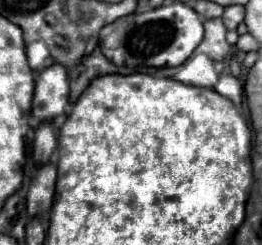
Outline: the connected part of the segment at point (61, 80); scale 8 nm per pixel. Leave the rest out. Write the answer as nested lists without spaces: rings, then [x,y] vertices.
[[[53,63],[37,75],[33,95],[33,123],[51,121],[61,115],[69,105],[69,79],[61,63]]]

